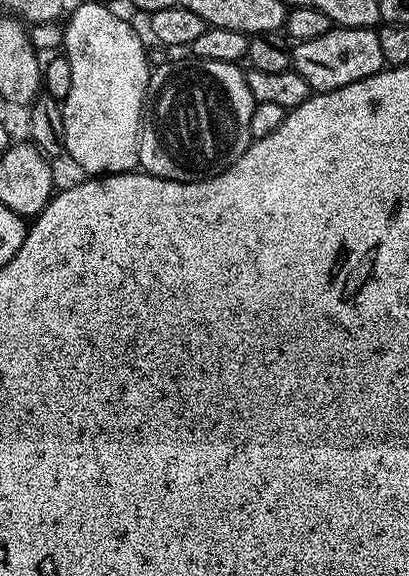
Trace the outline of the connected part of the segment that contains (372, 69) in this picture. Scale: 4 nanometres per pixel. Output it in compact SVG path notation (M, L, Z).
M333 27L330 31L326 31L326 35L318 35L318 39L295 42L290 49L290 65L294 72L302 75L302 79L306 79L309 90L317 93L329 93L346 87L350 83L358 83L358 79L366 79L385 68L382 43L378 43L377 30L359 29L358 27L346 27L345 29Z

